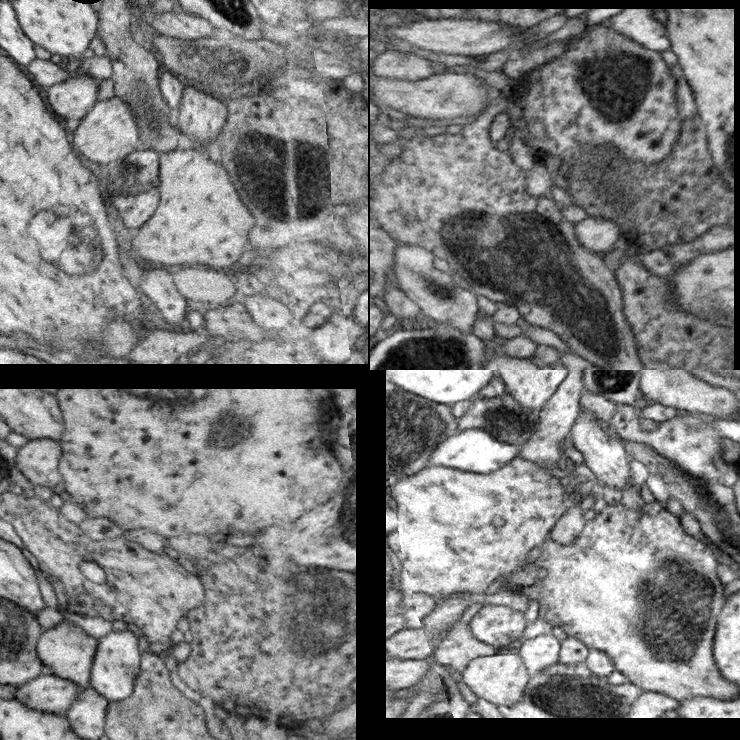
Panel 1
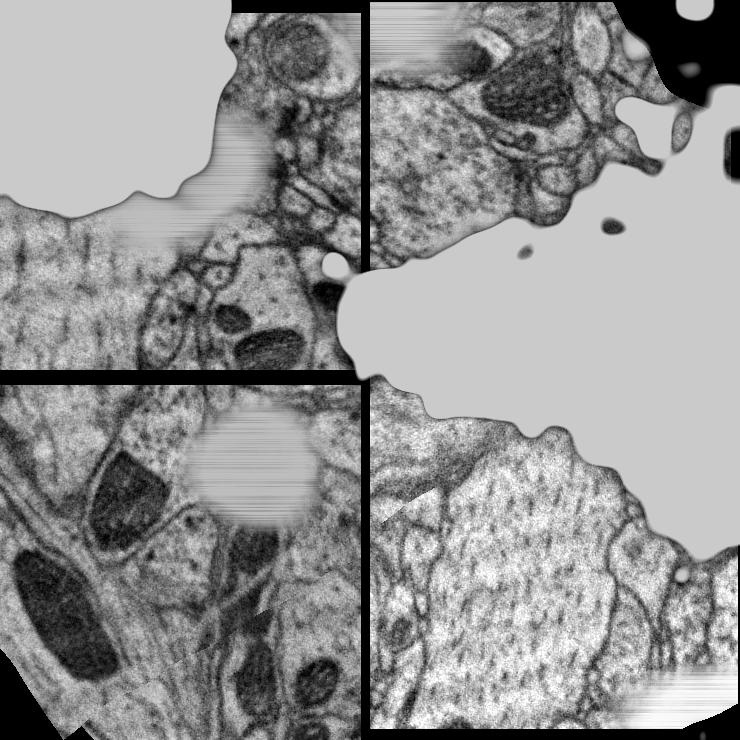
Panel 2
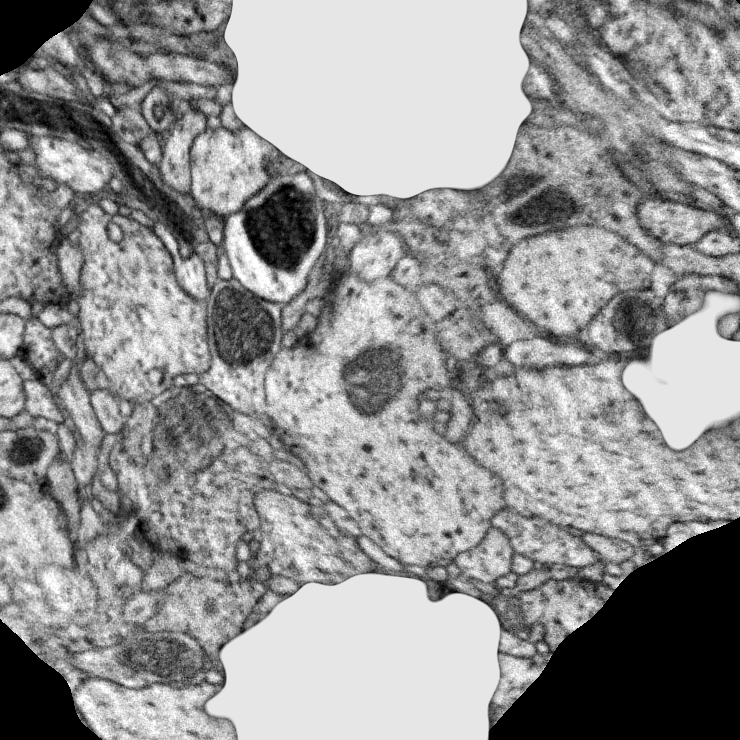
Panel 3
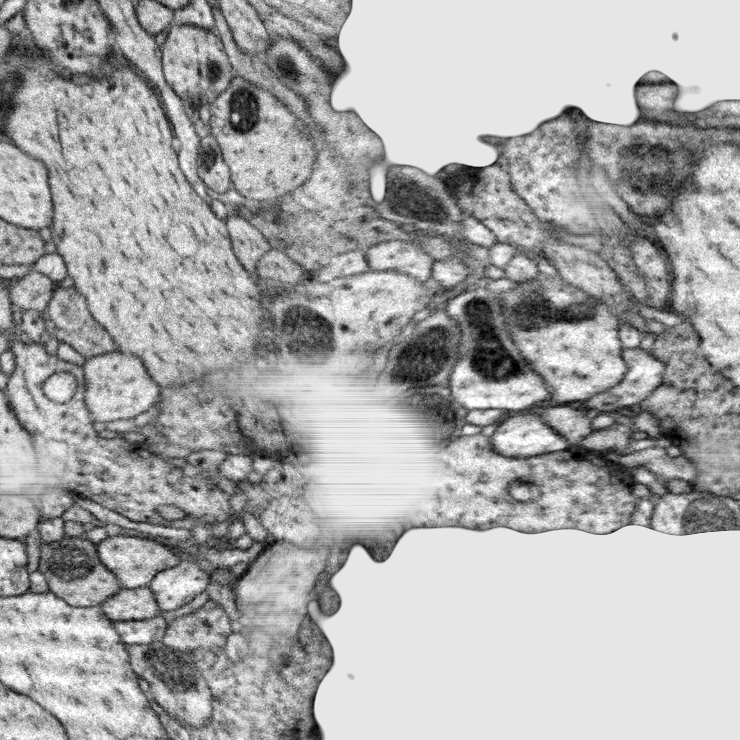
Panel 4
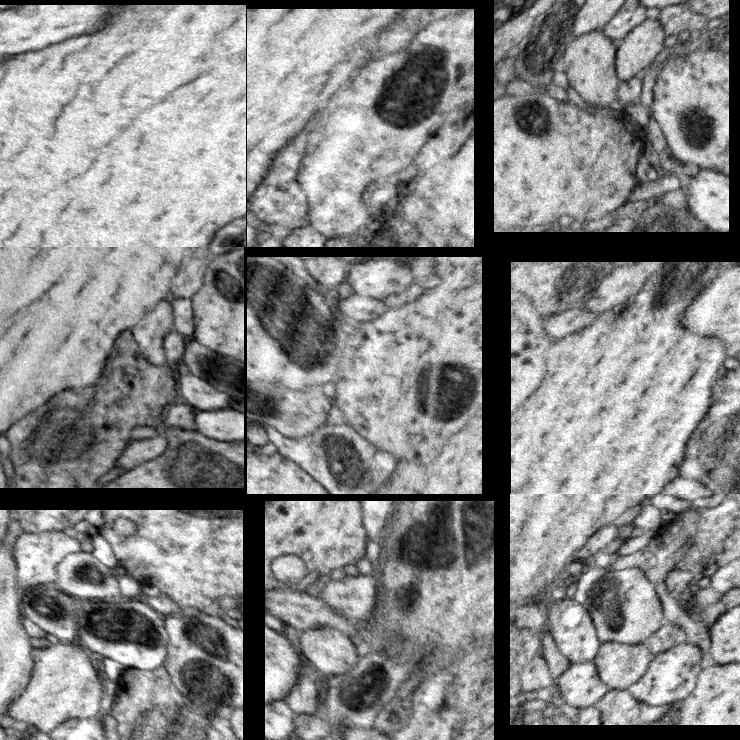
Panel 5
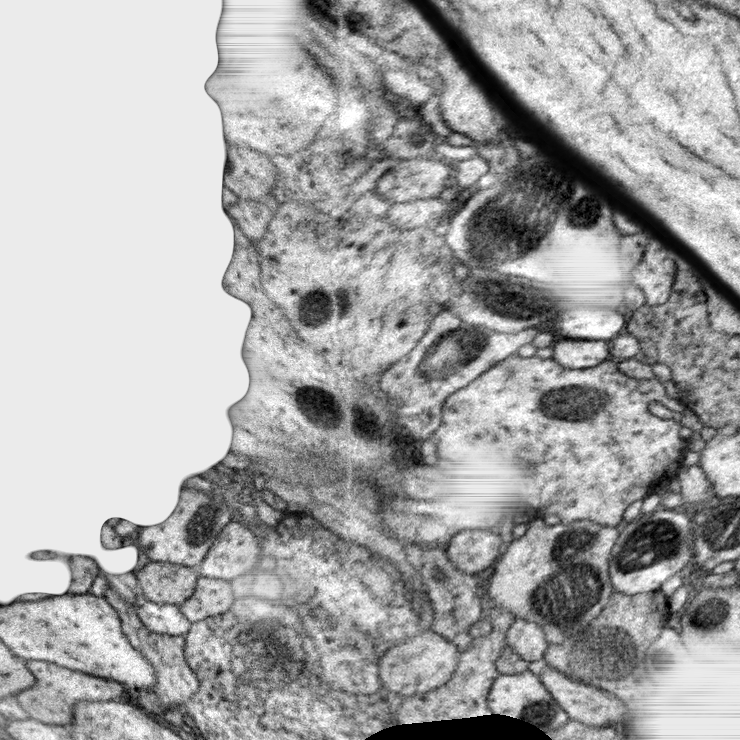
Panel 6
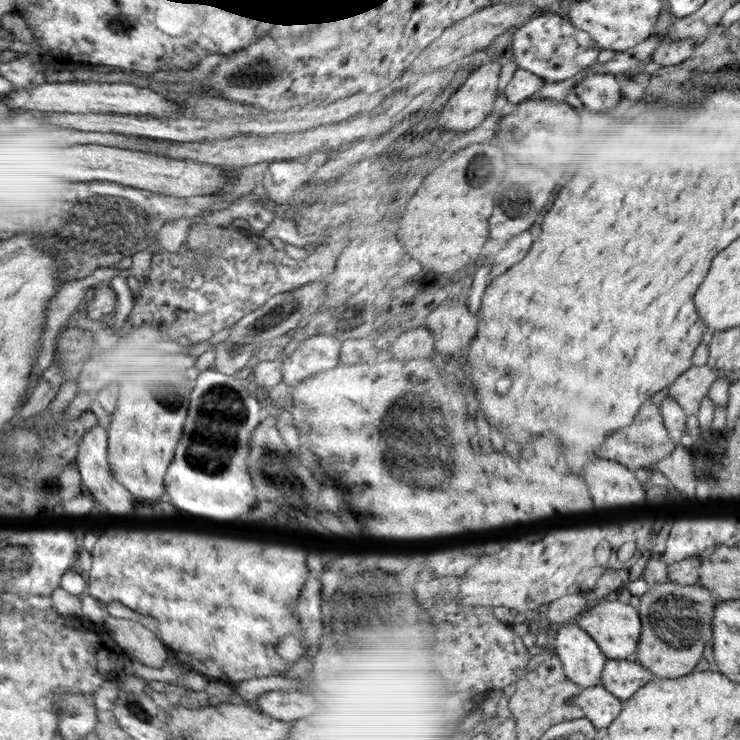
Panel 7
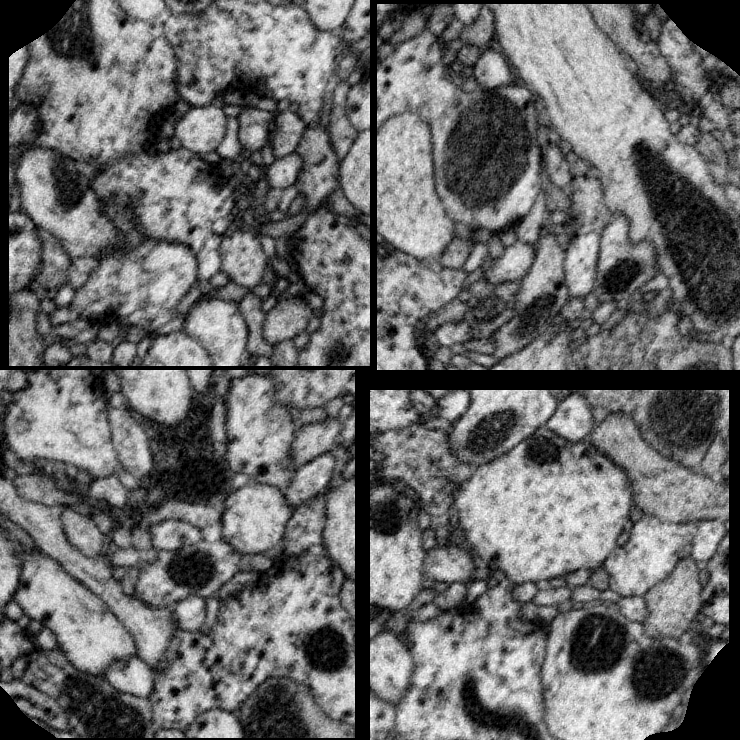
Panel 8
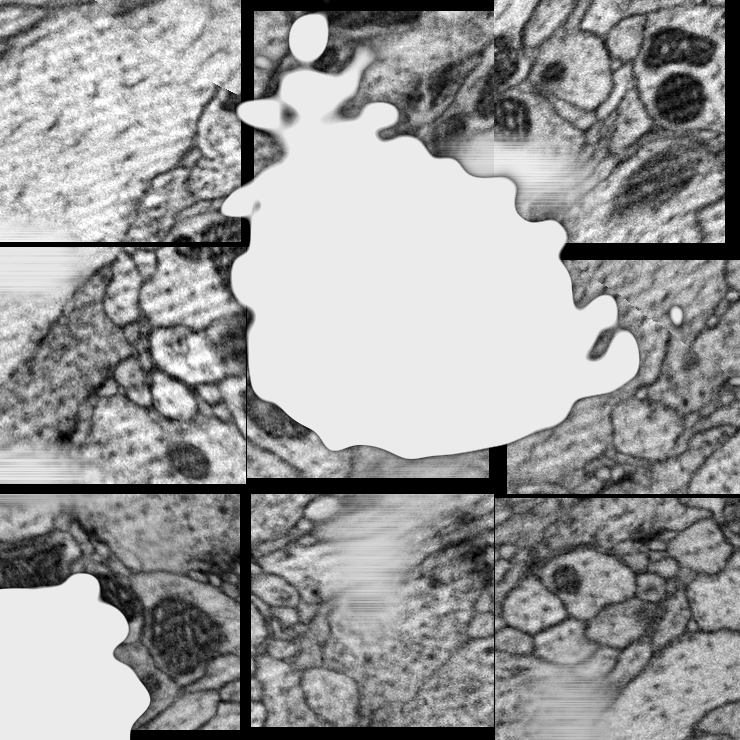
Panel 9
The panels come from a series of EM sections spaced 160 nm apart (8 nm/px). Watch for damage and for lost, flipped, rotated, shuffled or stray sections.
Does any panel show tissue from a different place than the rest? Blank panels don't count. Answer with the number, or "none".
8

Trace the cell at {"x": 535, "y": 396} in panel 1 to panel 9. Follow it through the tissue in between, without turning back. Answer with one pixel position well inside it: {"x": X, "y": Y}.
{"x": 218, "y": 259}

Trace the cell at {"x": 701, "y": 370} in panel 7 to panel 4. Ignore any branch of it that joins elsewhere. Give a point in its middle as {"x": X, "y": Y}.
{"x": 34, "y": 291}

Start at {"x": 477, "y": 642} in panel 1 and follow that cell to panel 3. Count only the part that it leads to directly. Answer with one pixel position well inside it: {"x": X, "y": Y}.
{"x": 39, "y": 402}

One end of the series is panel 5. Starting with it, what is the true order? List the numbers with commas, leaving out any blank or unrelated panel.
5, 6, 9, 2, 4, 7, 3, 1

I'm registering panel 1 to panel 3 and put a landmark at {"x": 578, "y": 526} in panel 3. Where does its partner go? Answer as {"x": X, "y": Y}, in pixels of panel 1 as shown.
{"x": 5, "y": 347}

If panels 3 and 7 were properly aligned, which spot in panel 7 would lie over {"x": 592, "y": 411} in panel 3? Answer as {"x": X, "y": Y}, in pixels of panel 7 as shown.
{"x": 565, "y": 276}

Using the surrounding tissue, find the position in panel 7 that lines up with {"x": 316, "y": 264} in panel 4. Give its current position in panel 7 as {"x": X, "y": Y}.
{"x": 384, "y": 342}

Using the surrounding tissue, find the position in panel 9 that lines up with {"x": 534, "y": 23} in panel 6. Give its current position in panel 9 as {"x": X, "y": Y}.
{"x": 218, "y": 42}

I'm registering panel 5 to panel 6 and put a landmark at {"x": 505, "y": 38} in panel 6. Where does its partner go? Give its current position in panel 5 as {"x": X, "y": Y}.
{"x": 261, "y": 89}

